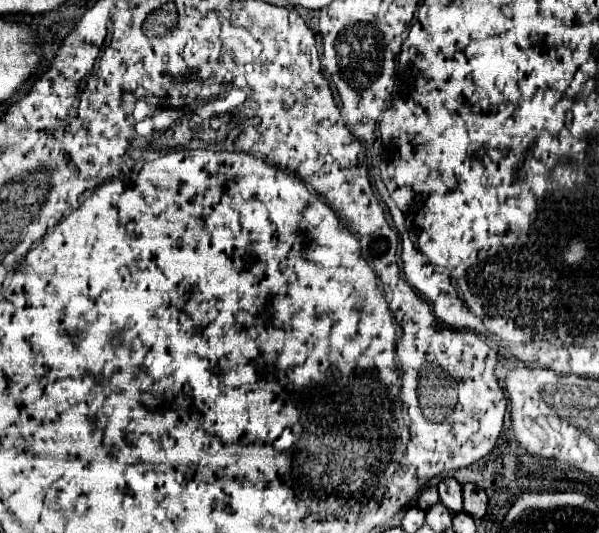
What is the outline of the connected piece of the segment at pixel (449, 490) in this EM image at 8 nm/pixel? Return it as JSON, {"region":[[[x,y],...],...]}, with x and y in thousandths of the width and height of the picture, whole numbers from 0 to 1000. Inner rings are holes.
{"region":[[[745,895],[731,906],[731,925],[735,925],[735,940],[755,959],[765,962],[771,959],[771,914],[758,895]]]}

